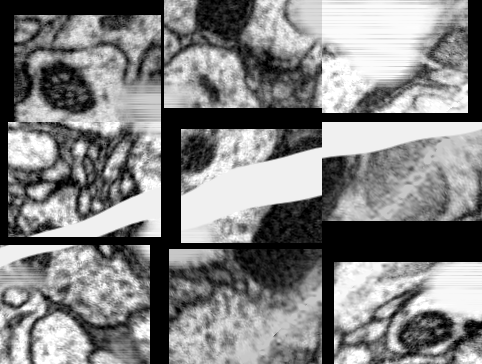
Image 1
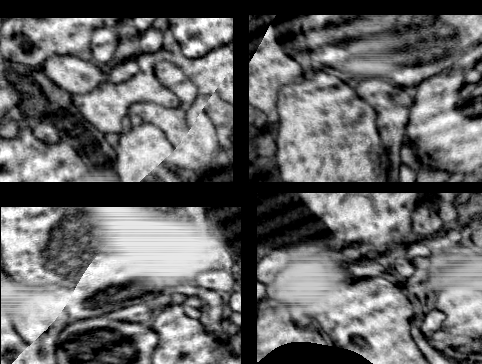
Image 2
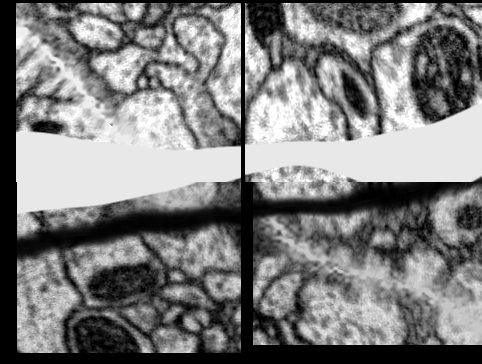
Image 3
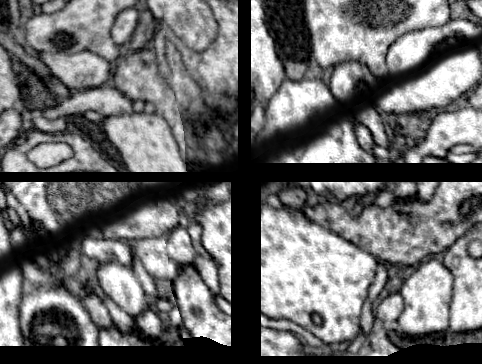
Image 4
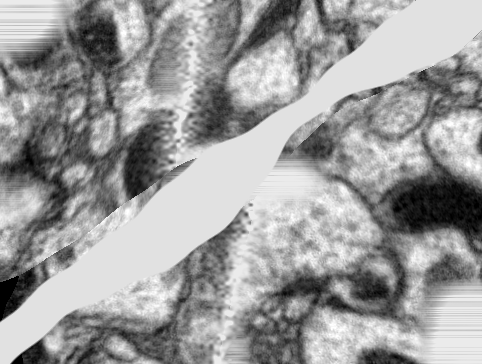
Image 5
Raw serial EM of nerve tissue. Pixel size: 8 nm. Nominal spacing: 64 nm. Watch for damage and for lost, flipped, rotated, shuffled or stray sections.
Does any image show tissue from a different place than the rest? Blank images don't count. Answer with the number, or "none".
none

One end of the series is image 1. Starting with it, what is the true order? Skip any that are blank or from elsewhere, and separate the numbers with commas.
1, 4, 5, 3, 2

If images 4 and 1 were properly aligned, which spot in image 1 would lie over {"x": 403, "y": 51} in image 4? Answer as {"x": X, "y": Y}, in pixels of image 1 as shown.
{"x": 103, "y": 59}

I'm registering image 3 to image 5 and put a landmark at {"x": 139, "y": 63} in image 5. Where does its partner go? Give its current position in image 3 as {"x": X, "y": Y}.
{"x": 148, "y": 244}

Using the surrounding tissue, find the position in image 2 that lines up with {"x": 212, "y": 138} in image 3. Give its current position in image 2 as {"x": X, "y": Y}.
{"x": 220, "y": 125}

